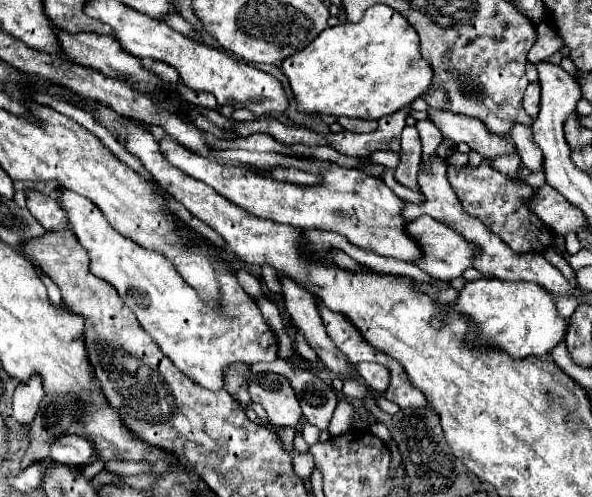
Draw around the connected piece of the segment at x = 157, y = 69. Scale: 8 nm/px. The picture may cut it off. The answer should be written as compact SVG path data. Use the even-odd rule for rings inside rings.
M143 59L141 63L143 63L149 71L153 71L155 75L159 75L163 81L167 81L167 83L171 83L171 85L177 83L177 71L173 71L173 67L169 67L167 63L157 63L157 61L153 61L153 59Z

